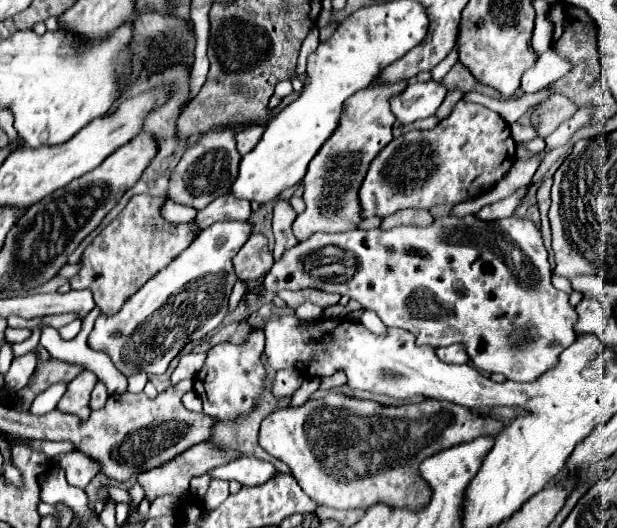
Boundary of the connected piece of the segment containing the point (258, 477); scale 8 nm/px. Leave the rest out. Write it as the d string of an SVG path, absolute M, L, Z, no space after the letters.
M242 457L242 459L230 461L222 467L208 471L208 475L212 475L214 479L226 479L226 481L236 479L242 485L262 485L274 473L276 473L276 469L272 463L268 463L264 459L256 459L256 457Z

